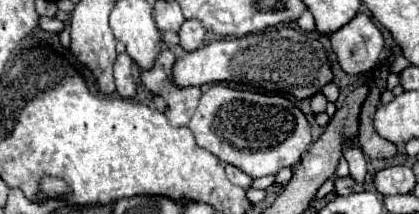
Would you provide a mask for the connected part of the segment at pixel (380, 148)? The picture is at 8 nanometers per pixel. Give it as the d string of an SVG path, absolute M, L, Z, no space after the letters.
M373 88L367 96L367 100L363 102L361 114L359 114L359 136L357 136L357 146L363 150L363 154L367 154L369 158L393 158L399 148L395 144L391 144L389 140L381 138L375 128L373 128L373 114L379 106L379 96L381 92L377 88Z

